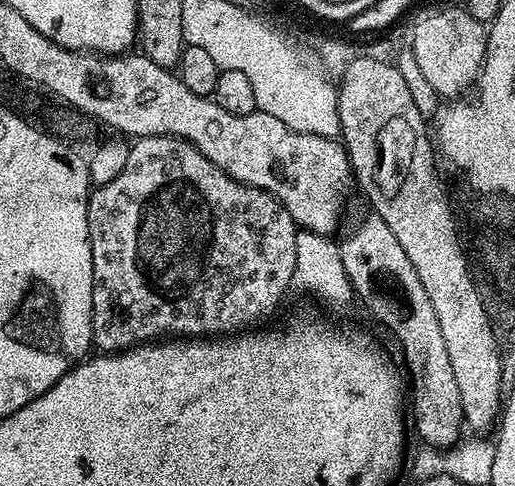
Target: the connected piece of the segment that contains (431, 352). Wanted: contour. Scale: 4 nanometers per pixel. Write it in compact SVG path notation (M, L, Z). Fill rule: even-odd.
M374 213L368 216L349 233L345 239L339 240L342 253L342 265L346 269L346 277L352 286L352 294L357 300L364 302L364 307L385 327L392 331L392 339L400 346L400 355L412 374L412 395L410 391L410 415L416 418L416 431L425 439L432 449L447 449L461 442L464 414L462 413L462 397L458 397L458 385L454 381L454 369L450 365L450 357L446 353L446 341L442 337L442 329L438 325L438 313L434 313L434 305L430 297L426 297L426 289L422 289L422 281L418 281L418 273L414 273L414 265L410 265L410 257L402 250L402 244L394 237L390 225L382 221Z

